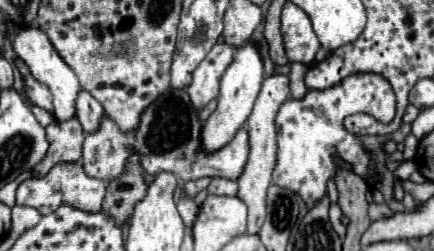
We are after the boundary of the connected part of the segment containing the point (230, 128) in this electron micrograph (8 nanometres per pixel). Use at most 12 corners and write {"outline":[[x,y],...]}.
{"outline":[[248,42],[222,74],[204,152],[226,146],[252,112],[262,58]]}

